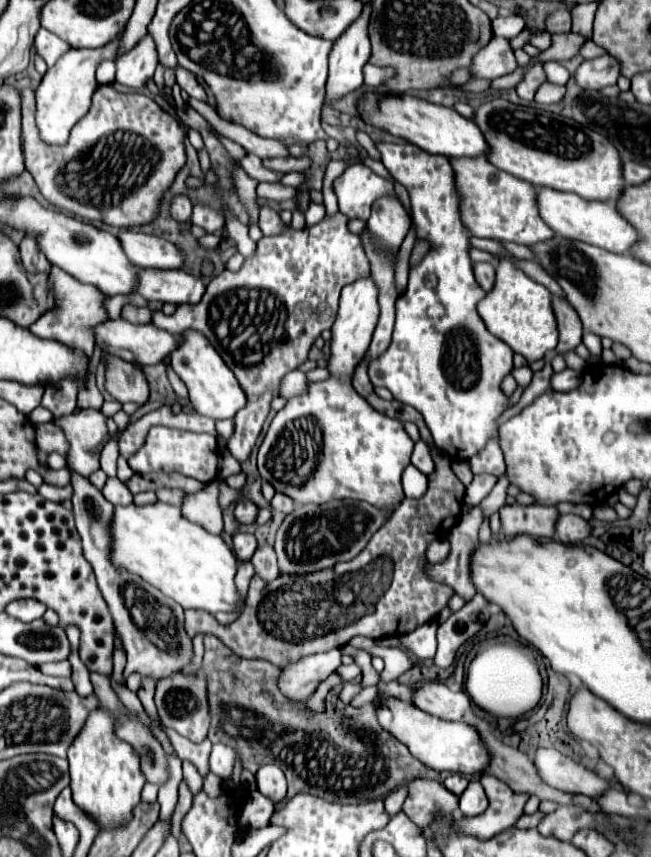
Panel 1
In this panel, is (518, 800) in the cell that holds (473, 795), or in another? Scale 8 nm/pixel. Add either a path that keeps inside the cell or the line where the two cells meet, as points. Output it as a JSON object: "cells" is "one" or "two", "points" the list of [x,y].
{"cells":"two","points":[[459,815],[471,818],[487,810],[488,797],[486,790],[484,790],[479,781]]}

